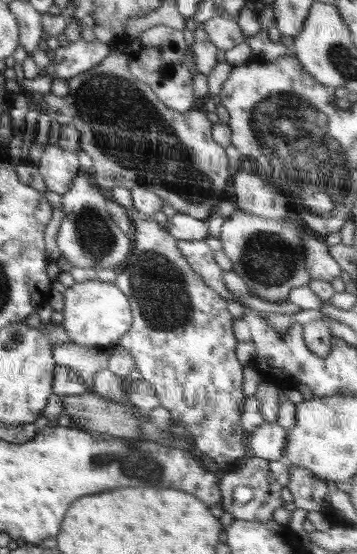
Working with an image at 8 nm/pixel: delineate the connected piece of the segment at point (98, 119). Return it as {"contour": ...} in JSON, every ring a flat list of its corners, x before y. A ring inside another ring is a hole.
{"contour":[[126,52,109,53,94,68,68,79,70,91,66,96,58,97,51,92,43,95,48,111,40,117,34,143,40,144,47,140,51,120,56,119,60,124,73,124,80,134,79,150,93,160,92,178,98,188,106,190,121,186,159,190,166,203,173,206,178,213,186,213,197,219,208,219,217,210,224,188,231,179,226,151,212,139,212,122,204,111,192,108,186,112,178,112,168,108,145,82,130,72,128,63]]}

